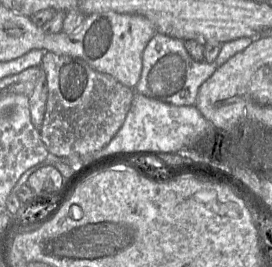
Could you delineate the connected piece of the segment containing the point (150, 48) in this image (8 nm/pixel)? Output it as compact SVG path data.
M156 33L142 54L142 73L135 91L158 101L176 106L196 105L201 85L213 75L216 63L195 61L187 52L184 41Z

